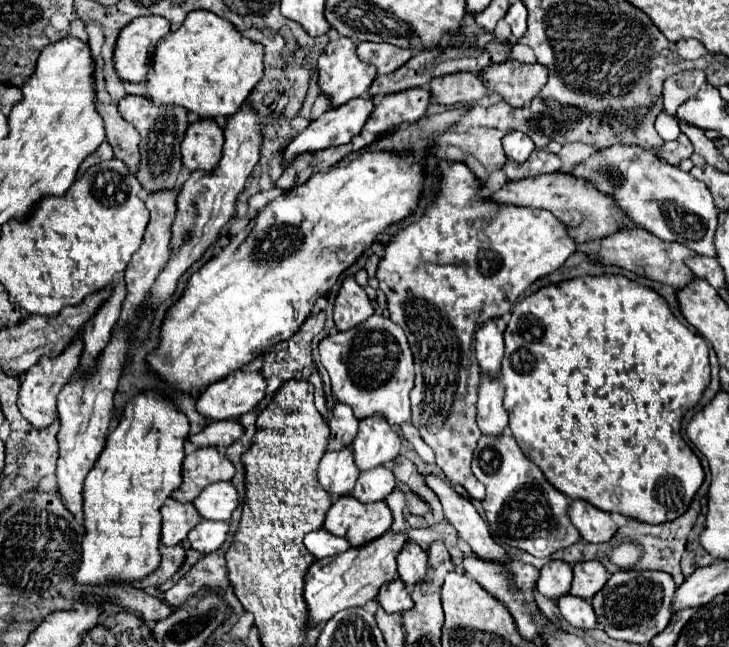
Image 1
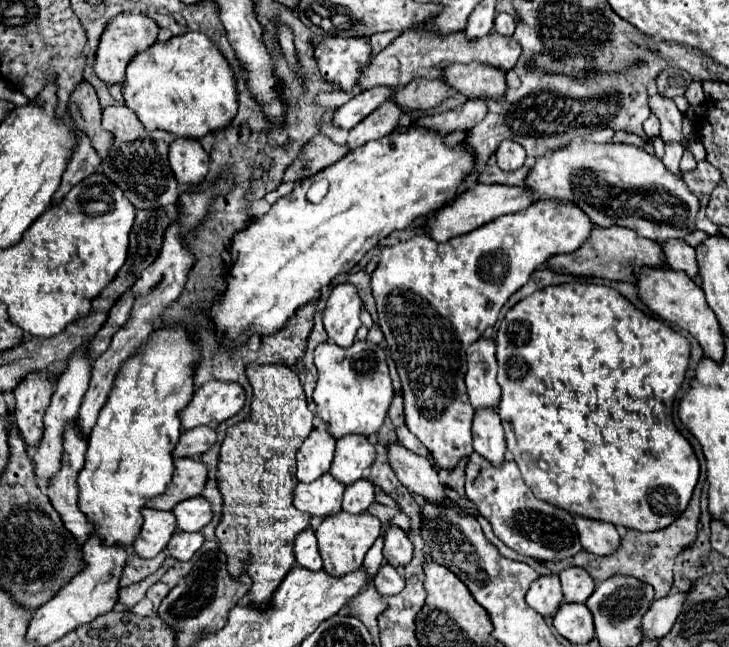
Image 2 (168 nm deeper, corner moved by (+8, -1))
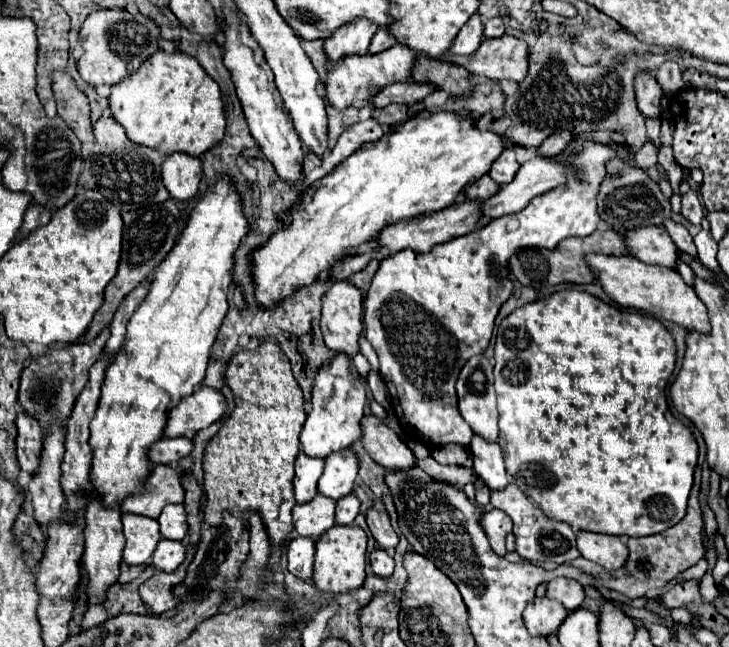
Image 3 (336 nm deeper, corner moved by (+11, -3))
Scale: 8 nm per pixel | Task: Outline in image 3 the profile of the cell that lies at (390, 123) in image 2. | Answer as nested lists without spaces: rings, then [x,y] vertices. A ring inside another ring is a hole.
[[[372,118],[366,120],[366,122],[356,122],[356,124],[348,126],[340,134],[336,146],[322,160],[324,174],[330,174],[340,162],[344,162],[350,154],[354,154],[354,150],[358,150],[364,142],[376,142],[376,140],[380,140],[382,134],[384,134],[382,126],[376,124]]]

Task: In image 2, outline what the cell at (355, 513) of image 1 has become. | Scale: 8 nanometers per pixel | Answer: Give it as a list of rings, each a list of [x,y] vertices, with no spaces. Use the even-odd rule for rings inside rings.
[[[337,512],[327,516],[319,528],[315,530],[315,536],[319,540],[319,552],[323,554],[323,568],[325,572],[331,572],[331,576],[343,576],[345,572],[353,572],[363,564],[363,558],[367,550],[373,546],[381,532],[381,522],[377,516],[363,512],[359,516],[351,516],[349,512]]]

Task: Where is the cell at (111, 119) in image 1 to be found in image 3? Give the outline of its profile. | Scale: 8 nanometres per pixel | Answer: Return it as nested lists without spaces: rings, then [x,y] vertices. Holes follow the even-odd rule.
[[[52,72],[52,92],[58,106],[58,116],[68,122],[80,142],[94,140],[88,98],[76,88],[74,80],[66,72]]]

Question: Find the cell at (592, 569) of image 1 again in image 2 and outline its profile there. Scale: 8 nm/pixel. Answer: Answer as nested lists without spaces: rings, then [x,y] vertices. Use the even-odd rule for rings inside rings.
[[[579,566],[565,568],[563,572],[559,572],[559,578],[561,578],[565,602],[585,602],[595,590],[595,580],[589,576],[585,568]]]

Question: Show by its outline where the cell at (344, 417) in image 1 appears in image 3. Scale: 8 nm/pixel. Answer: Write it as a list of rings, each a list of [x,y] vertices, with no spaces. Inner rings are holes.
[[[304,452],[296,458],[296,476],[292,480],[294,484],[294,498],[296,504],[306,504],[316,496],[316,482],[322,474],[324,462],[318,458],[308,458]]]

